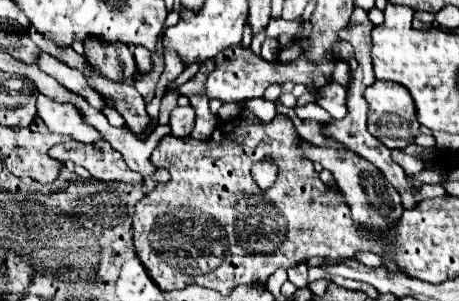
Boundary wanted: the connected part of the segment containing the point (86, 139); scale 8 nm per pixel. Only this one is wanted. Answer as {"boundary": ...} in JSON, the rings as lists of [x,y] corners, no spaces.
{"boundary":[[[44,94],[38,96],[36,102],[36,116],[42,118],[42,122],[48,126],[48,130],[56,134],[68,134],[76,142],[82,144],[96,144],[102,138],[102,134],[84,122],[84,114],[74,104],[62,104],[46,98]]]}

